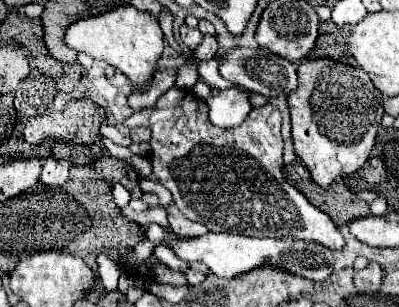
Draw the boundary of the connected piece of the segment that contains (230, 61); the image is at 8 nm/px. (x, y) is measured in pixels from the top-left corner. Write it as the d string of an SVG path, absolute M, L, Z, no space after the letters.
M236 47L218 59L220 63L220 73L224 79L228 79L234 85L240 85L248 91L260 93L264 97L280 97L280 95L290 95L298 87L298 75L296 75L296 65L286 61L284 57L258 47L258 49L248 49L248 47Z

